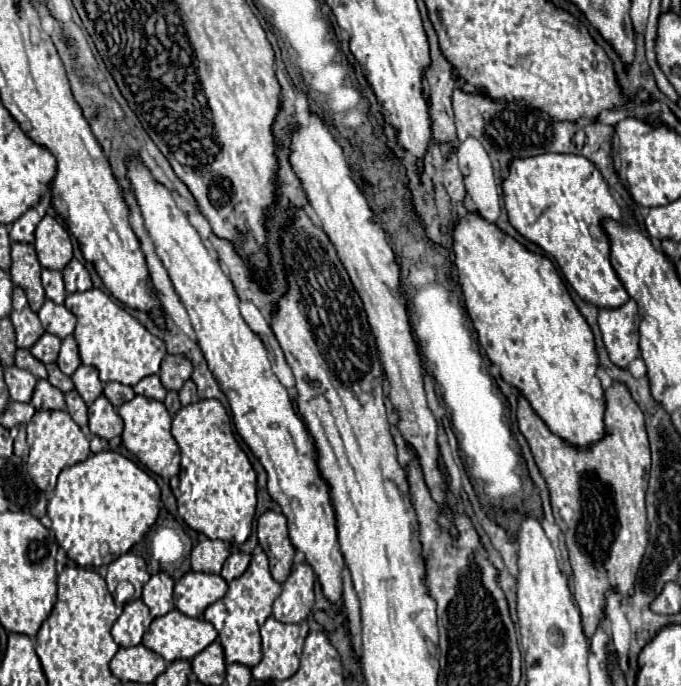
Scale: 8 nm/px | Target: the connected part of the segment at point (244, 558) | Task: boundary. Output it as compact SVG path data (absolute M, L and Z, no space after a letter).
M235 552L235 554L231 554L231 556L227 558L227 562L223 564L221 576L223 576L227 582L231 582L233 578L239 578L239 576L247 570L249 562L251 562L251 554L245 554L245 552Z

